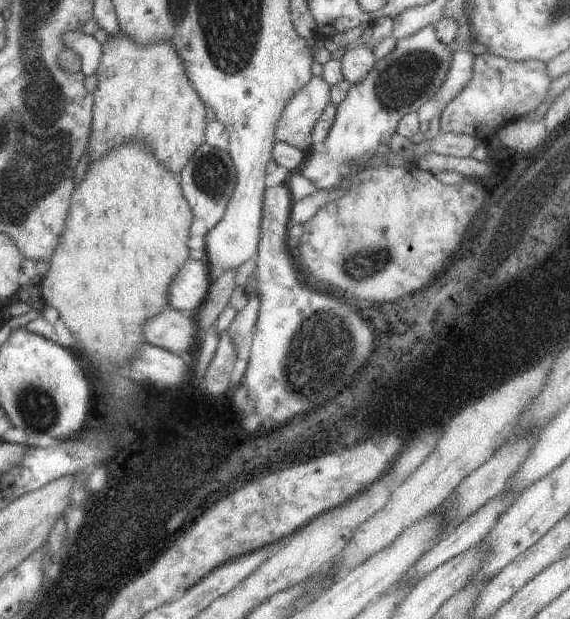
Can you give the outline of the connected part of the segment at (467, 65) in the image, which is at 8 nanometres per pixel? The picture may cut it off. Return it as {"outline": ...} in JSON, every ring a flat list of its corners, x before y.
{"outline":[[458,47,456,51,453,51,445,79,435,94,424,101,418,109,420,119,438,117,442,108,464,89,464,85,470,79,474,59,476,59,476,55,464,47]]}

